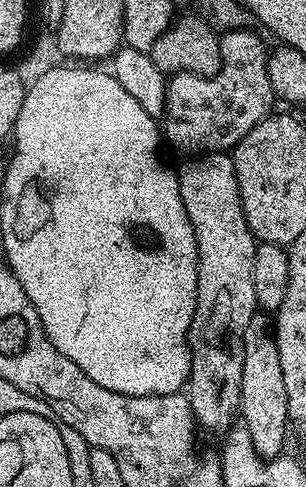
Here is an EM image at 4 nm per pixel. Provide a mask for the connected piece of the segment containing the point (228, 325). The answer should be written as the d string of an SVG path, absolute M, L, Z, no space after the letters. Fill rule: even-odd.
M206 153L196 155L191 158L189 165L184 165L178 169L180 178L180 194L182 195L182 203L186 207L186 215L190 219L190 223L194 227L194 239L198 247L198 291L196 292L196 309L192 313L192 322L188 328L188 349L192 352L192 366L190 367L190 375L188 376L188 384L186 386L186 396L192 413L196 417L196 424L201 430L213 429L214 432L220 433L223 429L228 429L232 425L232 420L237 420L240 412L240 392L242 391L242 363L246 356L246 347L244 346L244 336L246 335L246 327L250 324L250 319L254 319L254 315L258 312L256 296L254 295L254 251L257 247L256 236L250 231L250 227L246 223L246 215L242 211L242 203L240 202L240 188L238 187L238 179L234 171L234 163L228 153Z

